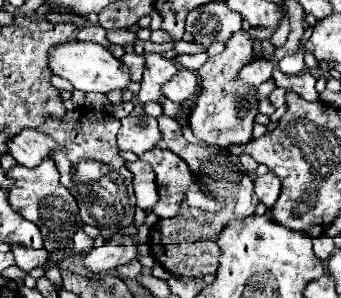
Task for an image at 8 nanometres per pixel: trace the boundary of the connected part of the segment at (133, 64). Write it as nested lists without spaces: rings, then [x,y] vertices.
[[[125,54],[125,56],[121,58],[121,62],[131,70],[131,82],[141,82],[143,56],[139,56],[139,54]]]

